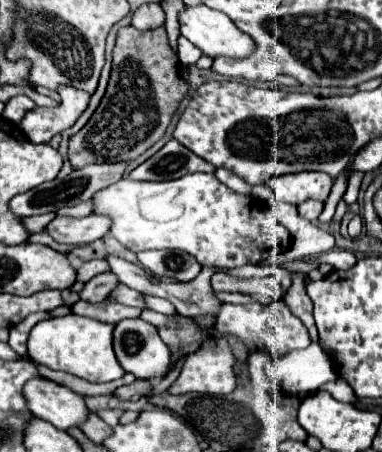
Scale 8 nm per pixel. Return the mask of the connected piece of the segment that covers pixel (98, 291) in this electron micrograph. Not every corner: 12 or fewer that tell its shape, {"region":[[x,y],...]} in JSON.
{"region":[[102,272],[86,282],[80,298],[104,300],[120,280],[114,272]]}

